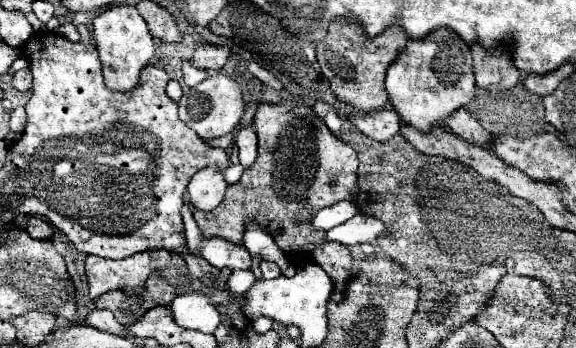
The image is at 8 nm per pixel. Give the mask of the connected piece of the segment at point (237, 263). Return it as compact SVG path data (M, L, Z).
M184 202L184 206L182 206L182 218L184 218L184 226L186 226L188 250L192 254L202 256L204 260L208 260L218 270L222 270L222 268L248 270L250 268L252 256L246 250L246 246L244 244L234 244L234 242L230 242L226 238L220 238L220 236L206 238L200 232L188 202Z

